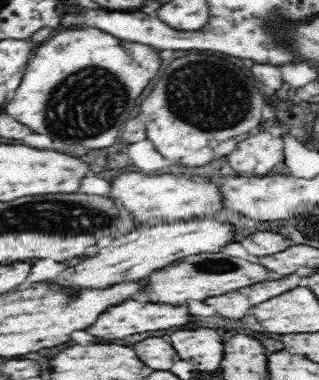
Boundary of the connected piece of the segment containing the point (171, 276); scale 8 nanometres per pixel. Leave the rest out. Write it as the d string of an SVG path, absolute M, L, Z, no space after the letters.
M205 252L187 255L173 263L167 263L165 267L155 269L148 277L149 279L145 279L145 295L149 297L149 301L183 305L189 299L203 301L207 297L217 297L265 281L267 268L258 263L249 263L239 257L231 257L227 252Z

